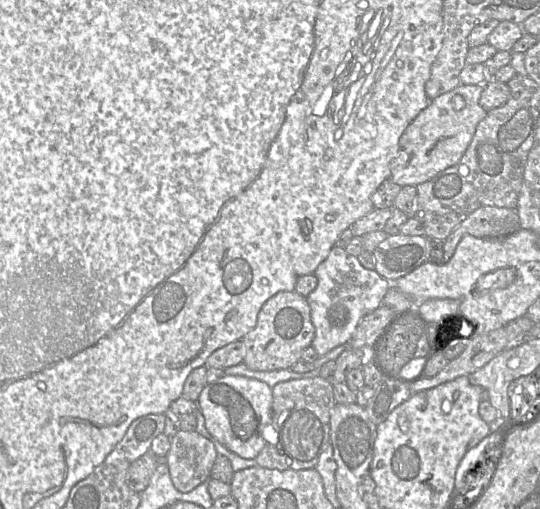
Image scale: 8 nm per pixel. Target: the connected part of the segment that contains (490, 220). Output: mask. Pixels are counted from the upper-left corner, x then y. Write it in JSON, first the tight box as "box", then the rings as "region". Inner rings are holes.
{"box":[443,206,519,262],"region":[[[482,206],[462,221],[444,241],[443,262],[450,261],[459,242],[466,235],[477,238],[502,238],[519,229],[517,209]]]}

